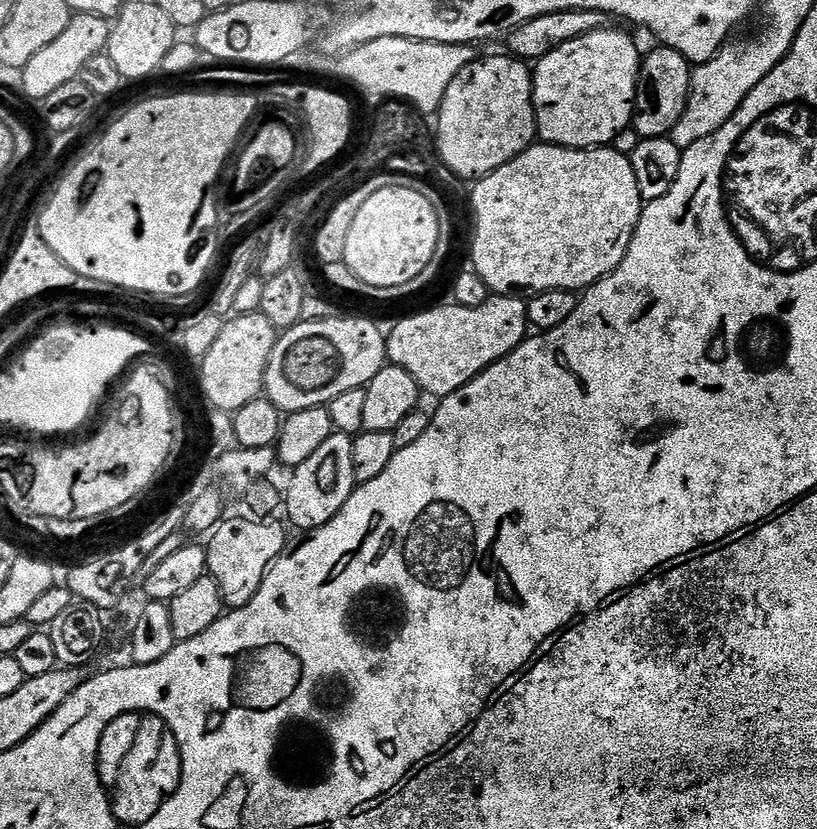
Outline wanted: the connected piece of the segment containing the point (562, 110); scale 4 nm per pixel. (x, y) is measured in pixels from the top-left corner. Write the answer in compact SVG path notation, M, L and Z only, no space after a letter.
M609 26L574 38L535 61L532 104L536 108L539 139L546 144L556 144L559 148L598 148L611 145L616 135L633 123L641 59L642 52L636 49L635 42L615 26Z

